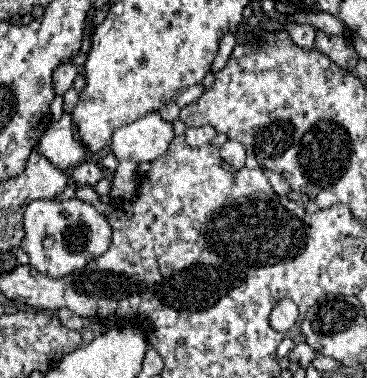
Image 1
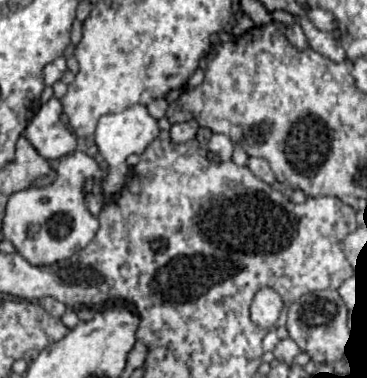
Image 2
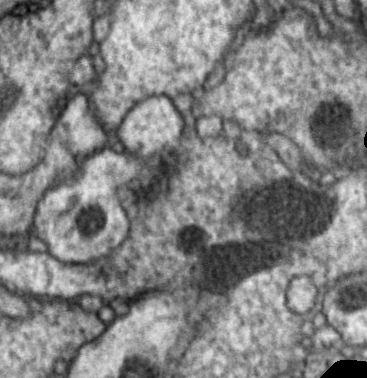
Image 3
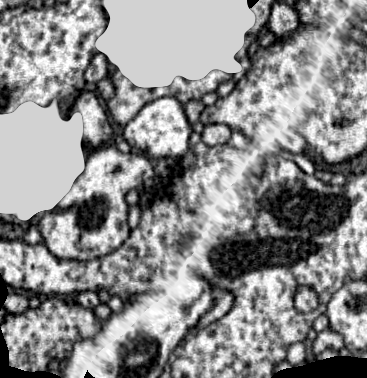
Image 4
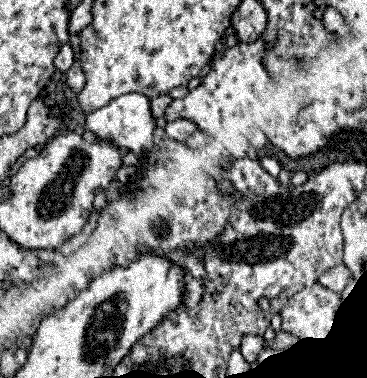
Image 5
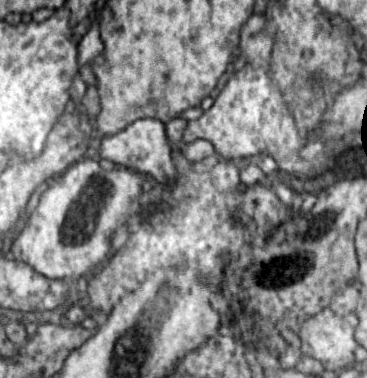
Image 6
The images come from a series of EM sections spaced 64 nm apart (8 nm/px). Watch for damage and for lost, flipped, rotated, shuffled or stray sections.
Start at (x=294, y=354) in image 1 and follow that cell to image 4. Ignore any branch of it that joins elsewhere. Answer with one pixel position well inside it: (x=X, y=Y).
(x=328, y=340)

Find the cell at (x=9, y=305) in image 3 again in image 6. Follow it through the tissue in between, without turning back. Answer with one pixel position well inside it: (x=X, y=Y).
(x=15, y=331)

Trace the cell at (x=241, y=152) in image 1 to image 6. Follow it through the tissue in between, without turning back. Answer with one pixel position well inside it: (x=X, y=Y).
(x=252, y=175)

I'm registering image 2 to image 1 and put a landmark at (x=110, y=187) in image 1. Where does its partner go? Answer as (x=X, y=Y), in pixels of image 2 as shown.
(x=95, y=177)

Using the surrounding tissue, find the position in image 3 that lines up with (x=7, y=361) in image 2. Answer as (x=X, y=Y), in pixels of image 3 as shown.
(x=46, y=361)

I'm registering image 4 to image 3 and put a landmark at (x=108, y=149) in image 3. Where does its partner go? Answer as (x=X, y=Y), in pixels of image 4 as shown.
(x=114, y=147)

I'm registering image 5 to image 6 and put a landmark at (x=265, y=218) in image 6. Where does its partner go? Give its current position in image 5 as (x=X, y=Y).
(x=253, y=193)

